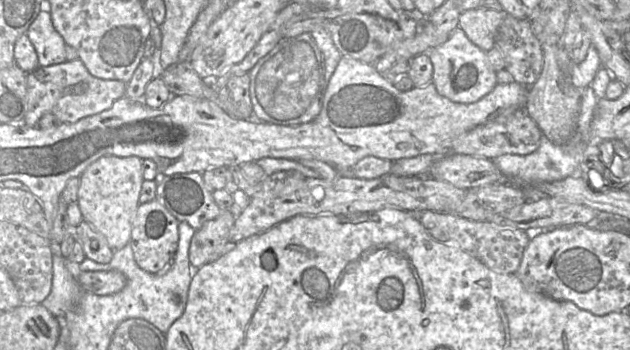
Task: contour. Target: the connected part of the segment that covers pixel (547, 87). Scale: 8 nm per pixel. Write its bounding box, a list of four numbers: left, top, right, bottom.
[526,45,581,144]

